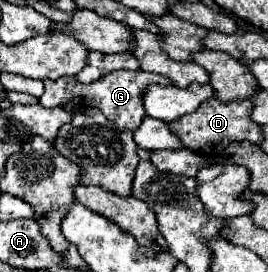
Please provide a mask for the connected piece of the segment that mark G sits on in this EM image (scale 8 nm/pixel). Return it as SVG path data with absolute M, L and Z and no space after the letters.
M115 71L113 75L105 75L103 79L99 79L97 83L89 83L83 85L79 83L75 77L67 77L67 79L47 79L45 81L45 93L41 95L39 103L47 109L51 107L59 107L67 101L75 101L81 106L97 107L109 121L113 121L121 131L135 131L139 127L139 123L145 117L145 107L143 107L143 91L153 85L153 83L161 83L161 85L171 85L169 79L165 79L163 75L157 73L145 73L145 71Z

